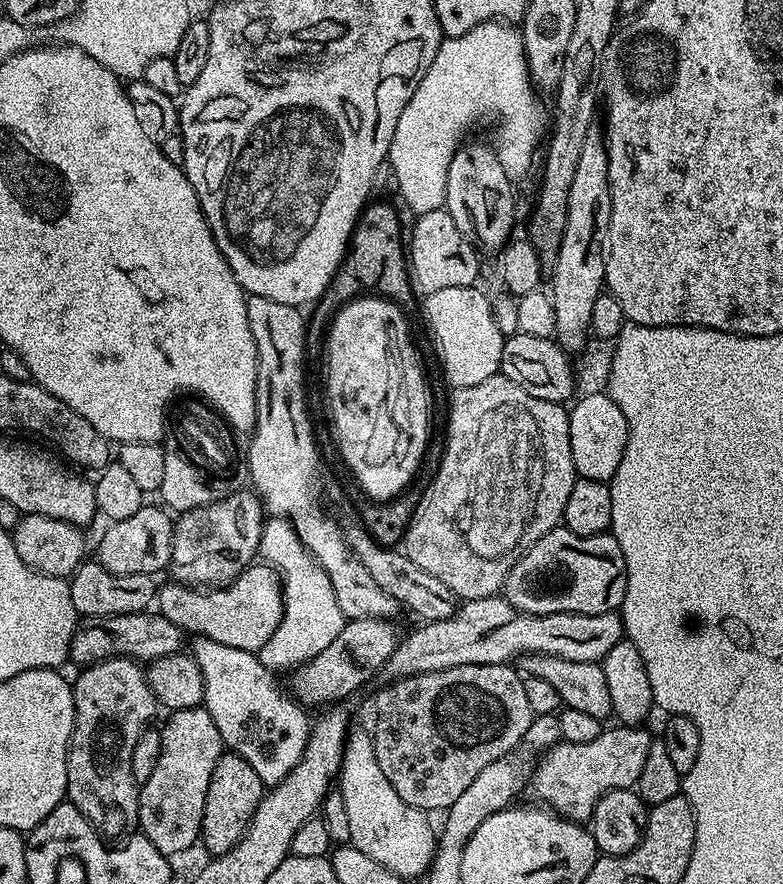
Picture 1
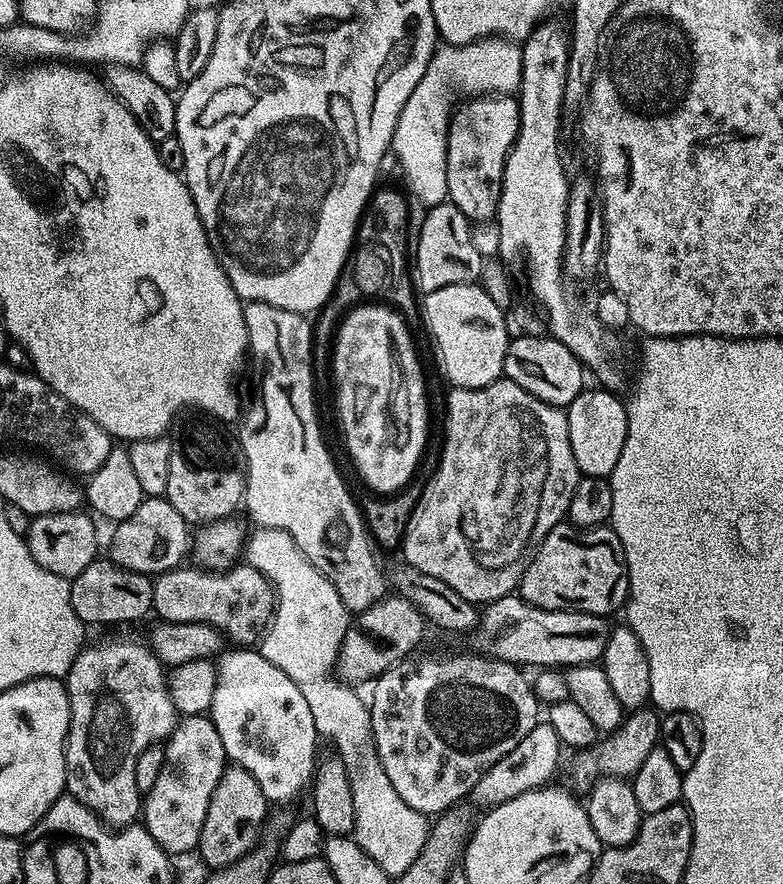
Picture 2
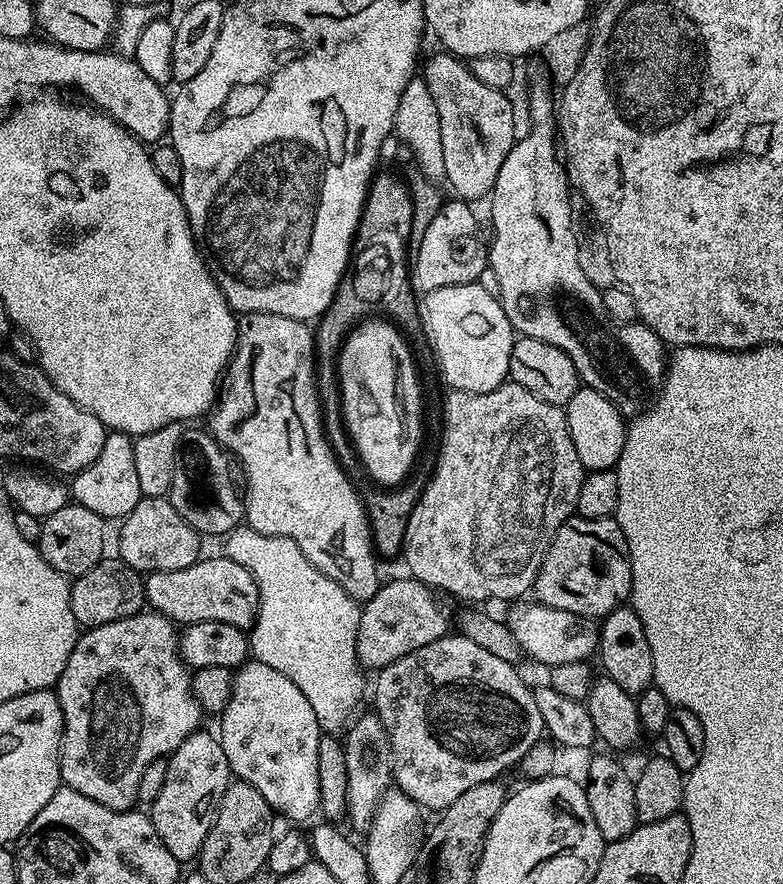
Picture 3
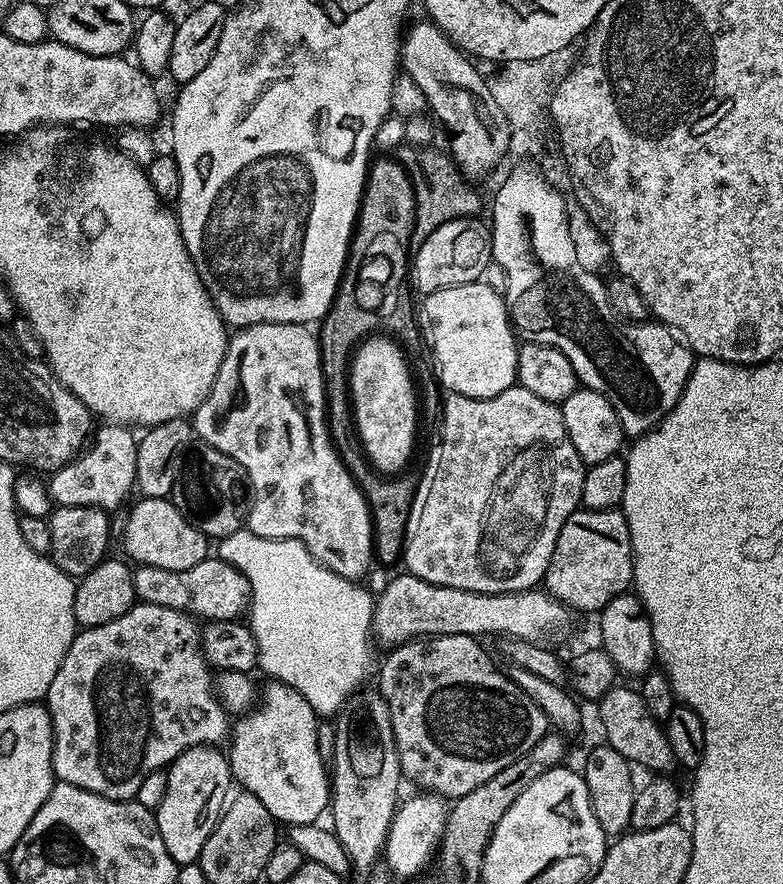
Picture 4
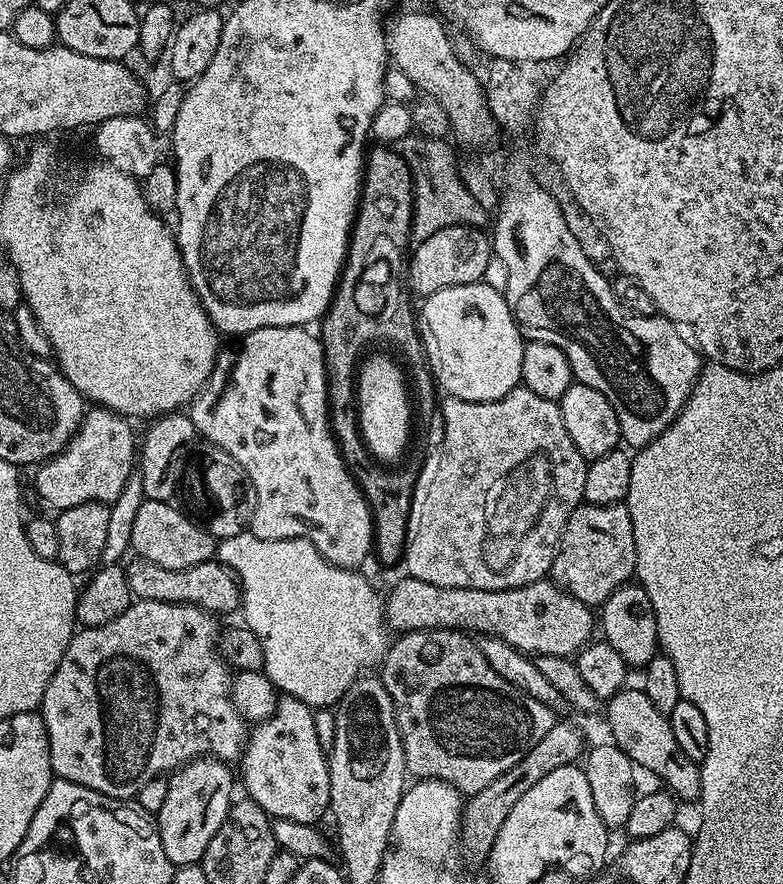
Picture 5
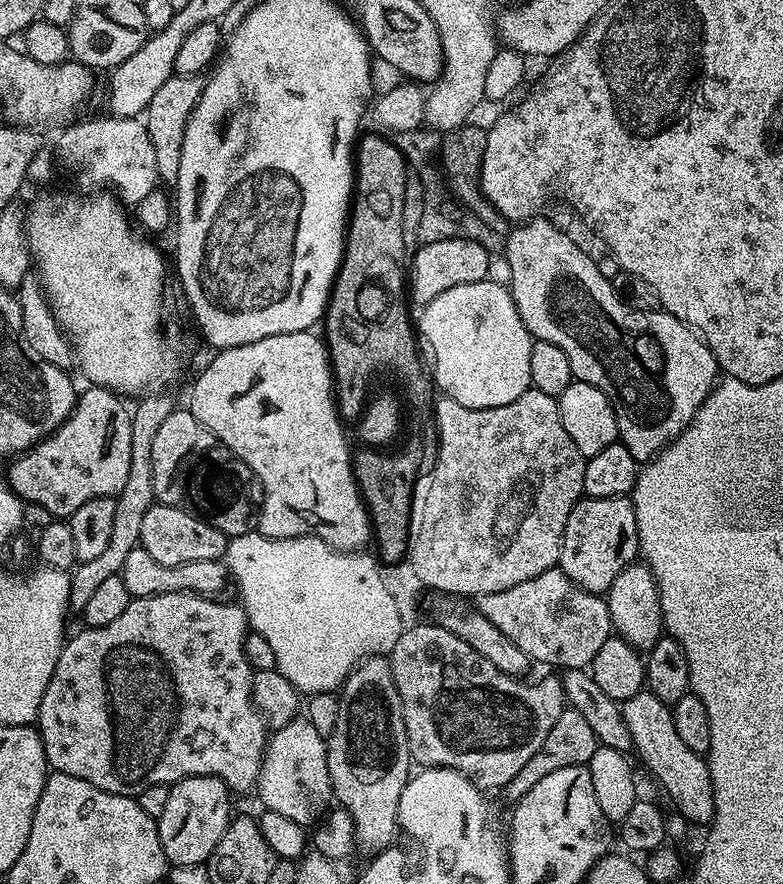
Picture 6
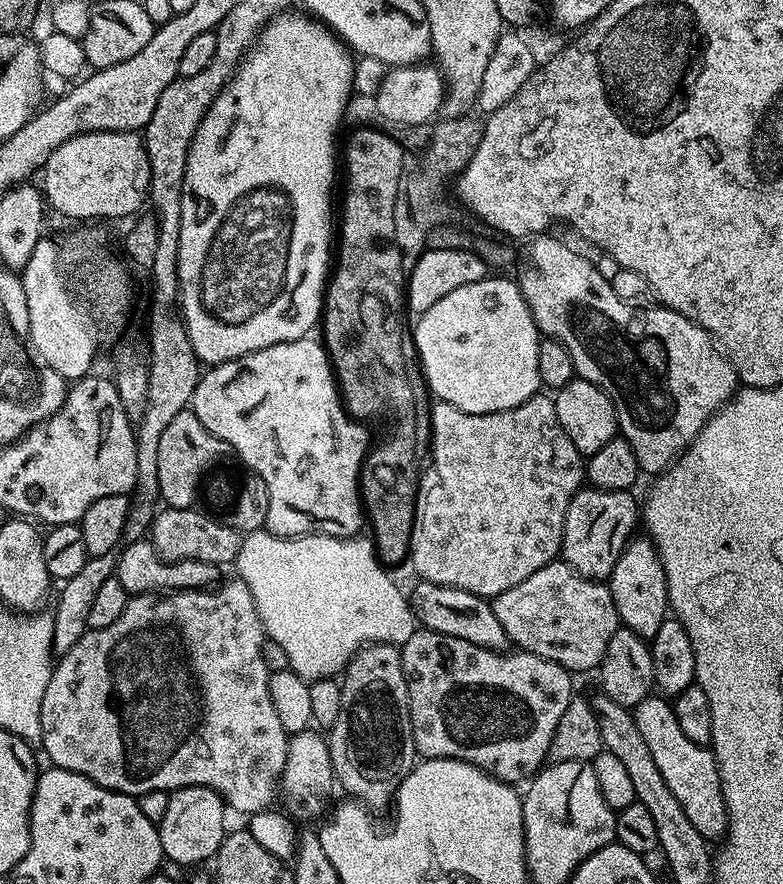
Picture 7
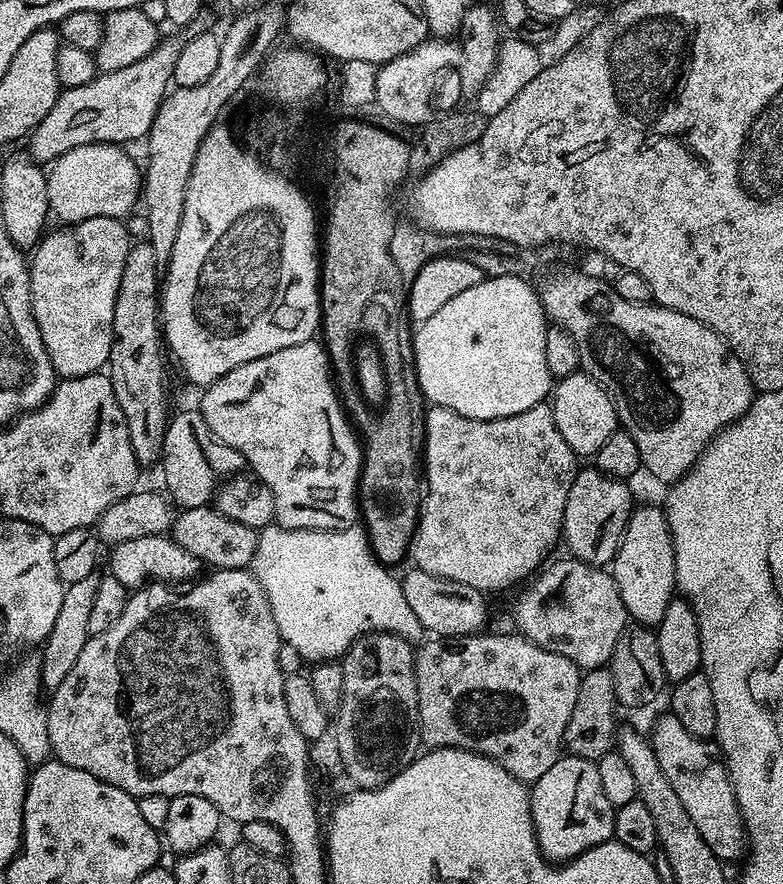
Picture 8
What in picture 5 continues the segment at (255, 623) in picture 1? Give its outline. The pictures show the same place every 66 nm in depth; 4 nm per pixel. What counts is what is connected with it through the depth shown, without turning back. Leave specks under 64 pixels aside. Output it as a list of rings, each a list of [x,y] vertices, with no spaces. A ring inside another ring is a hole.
[[[133,559],[132,565],[127,565],[130,590],[136,600],[150,602],[174,602],[175,604],[193,604],[205,608],[210,613],[232,612],[241,607],[242,589],[235,572],[226,564],[215,559],[202,562],[198,566],[190,566],[186,570],[166,570],[166,566],[154,566],[149,560]]]

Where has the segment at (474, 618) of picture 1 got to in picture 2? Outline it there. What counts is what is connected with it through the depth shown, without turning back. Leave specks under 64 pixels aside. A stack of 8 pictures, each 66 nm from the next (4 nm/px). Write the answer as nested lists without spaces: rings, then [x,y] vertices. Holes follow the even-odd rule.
[[[519,595],[503,596],[492,601],[483,609],[478,620],[478,633],[484,639],[487,655],[495,656],[498,660],[504,660],[507,664],[525,666],[524,664],[536,664],[540,668],[567,669],[578,664],[596,664],[606,650],[609,621],[602,616],[586,614],[585,612],[567,612],[566,610],[542,610],[534,607]]]

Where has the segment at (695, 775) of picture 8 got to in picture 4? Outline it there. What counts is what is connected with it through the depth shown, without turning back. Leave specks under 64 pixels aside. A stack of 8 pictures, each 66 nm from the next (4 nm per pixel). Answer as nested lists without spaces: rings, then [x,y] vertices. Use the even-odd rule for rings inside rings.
[[[613,686],[598,702],[600,708],[600,724],[604,727],[603,739],[622,758],[626,758],[633,765],[641,764],[644,768],[653,768],[653,773],[664,774],[668,767],[673,767],[672,751],[665,729],[661,721],[653,716],[648,709],[648,701],[644,700],[635,687],[620,688]]]

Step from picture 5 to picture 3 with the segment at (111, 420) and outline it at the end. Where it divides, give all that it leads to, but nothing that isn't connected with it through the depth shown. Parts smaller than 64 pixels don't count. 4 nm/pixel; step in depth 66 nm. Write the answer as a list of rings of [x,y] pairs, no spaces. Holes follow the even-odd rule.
[[[109,431],[102,442],[102,454],[98,454],[98,458],[90,462],[90,466],[86,466],[71,477],[71,499],[77,504],[86,506],[86,510],[94,510],[94,514],[98,514],[106,522],[123,521],[142,499],[138,486],[138,473],[134,467],[132,442],[133,437],[125,432]]]

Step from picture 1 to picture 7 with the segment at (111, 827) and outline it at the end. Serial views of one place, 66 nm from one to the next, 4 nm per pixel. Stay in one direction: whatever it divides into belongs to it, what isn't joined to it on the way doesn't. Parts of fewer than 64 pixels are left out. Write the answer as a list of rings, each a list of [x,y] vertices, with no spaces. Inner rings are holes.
[[[239,578],[223,584],[215,590],[168,590],[163,594],[133,595],[126,610],[122,610],[121,616],[110,622],[110,626],[85,632],[68,652],[59,657],[52,669],[50,686],[46,686],[46,694],[42,694],[42,738],[39,747],[44,748],[48,755],[47,763],[51,767],[74,770],[74,774],[82,774],[90,778],[90,782],[98,782],[98,786],[106,790],[137,798],[150,790],[162,790],[171,794],[178,788],[202,786],[224,797],[224,803],[231,811],[233,808],[236,812],[251,814],[273,807],[272,799],[275,796],[277,799],[280,775],[284,773],[286,766],[290,733],[282,726],[282,718],[278,718],[278,710],[274,710],[274,702],[270,698],[272,672],[264,657],[266,633],[254,598]]]

